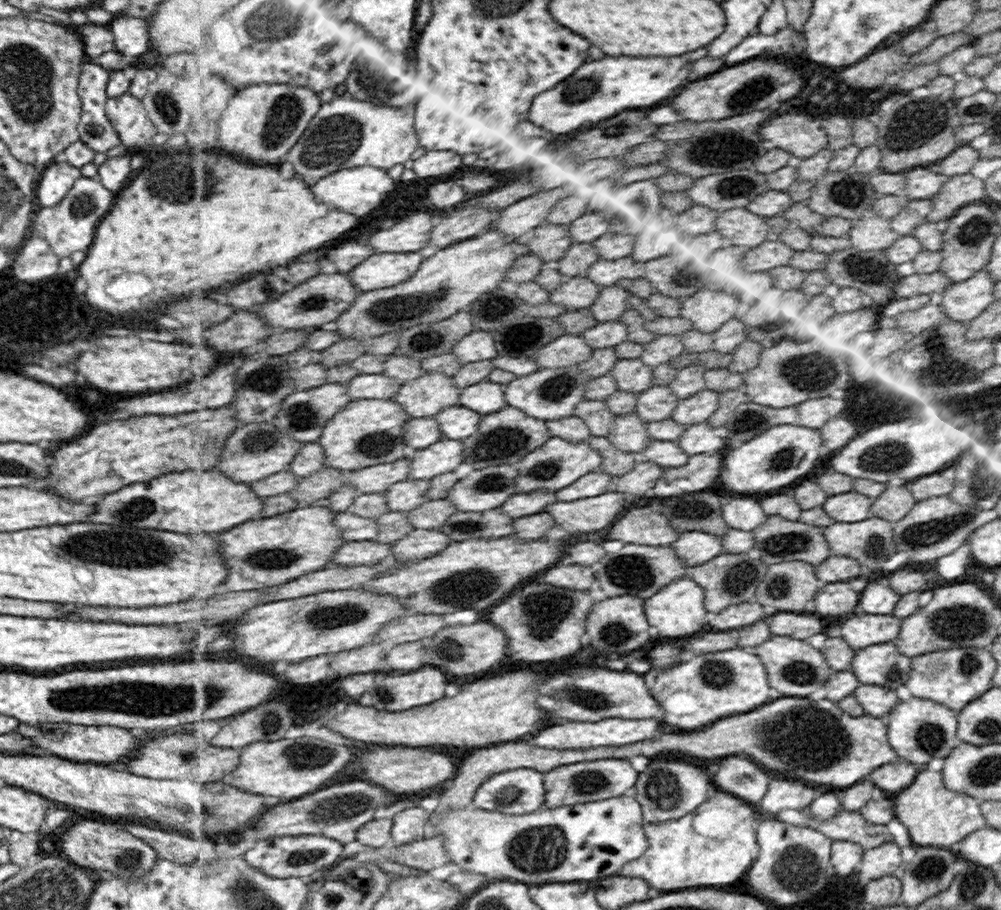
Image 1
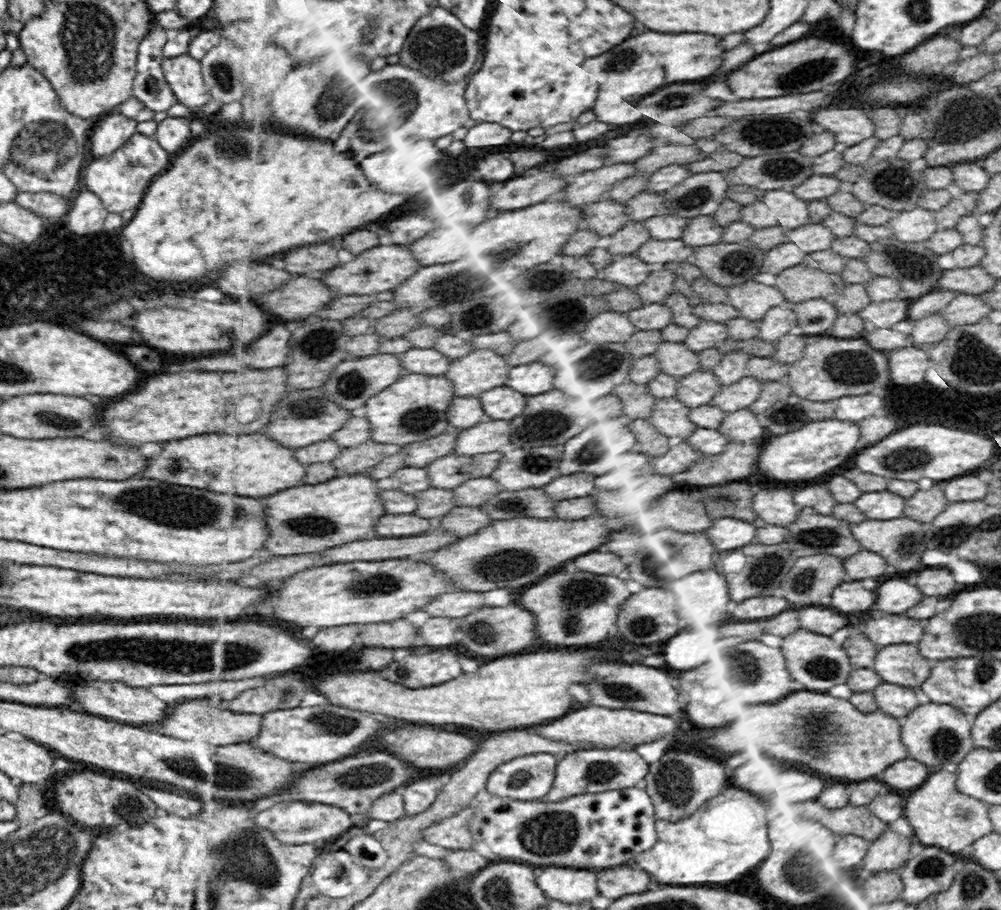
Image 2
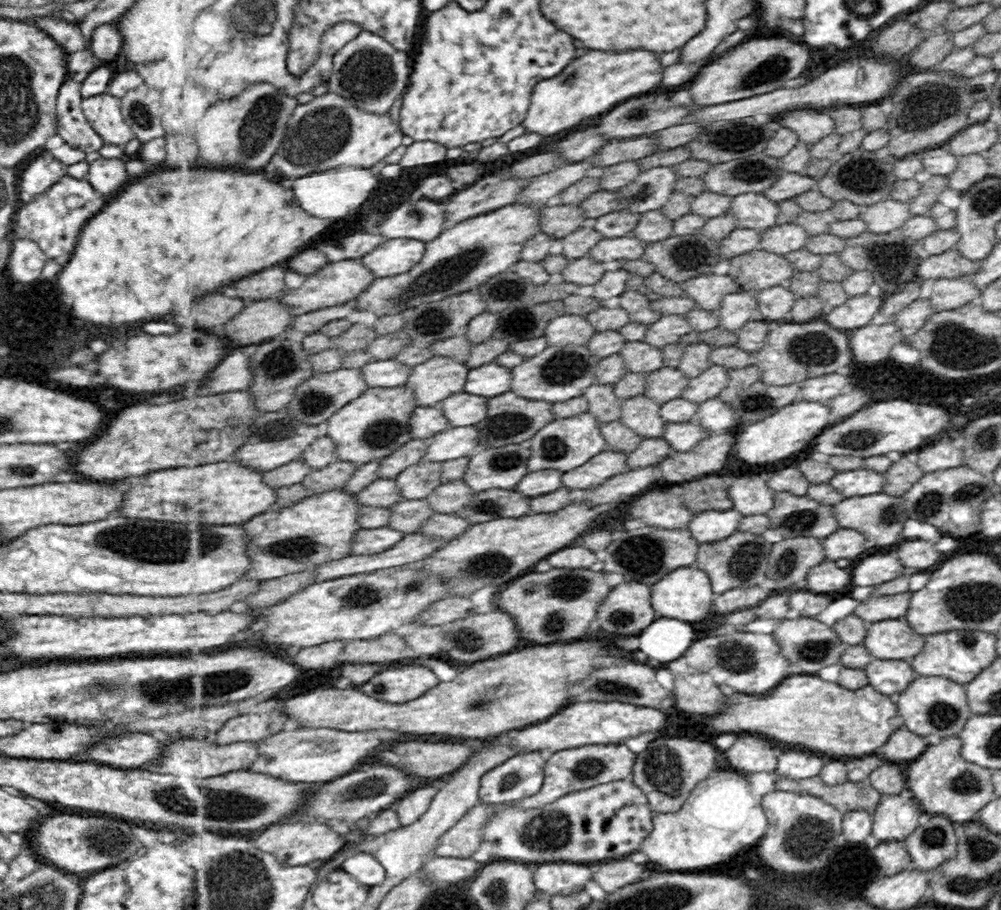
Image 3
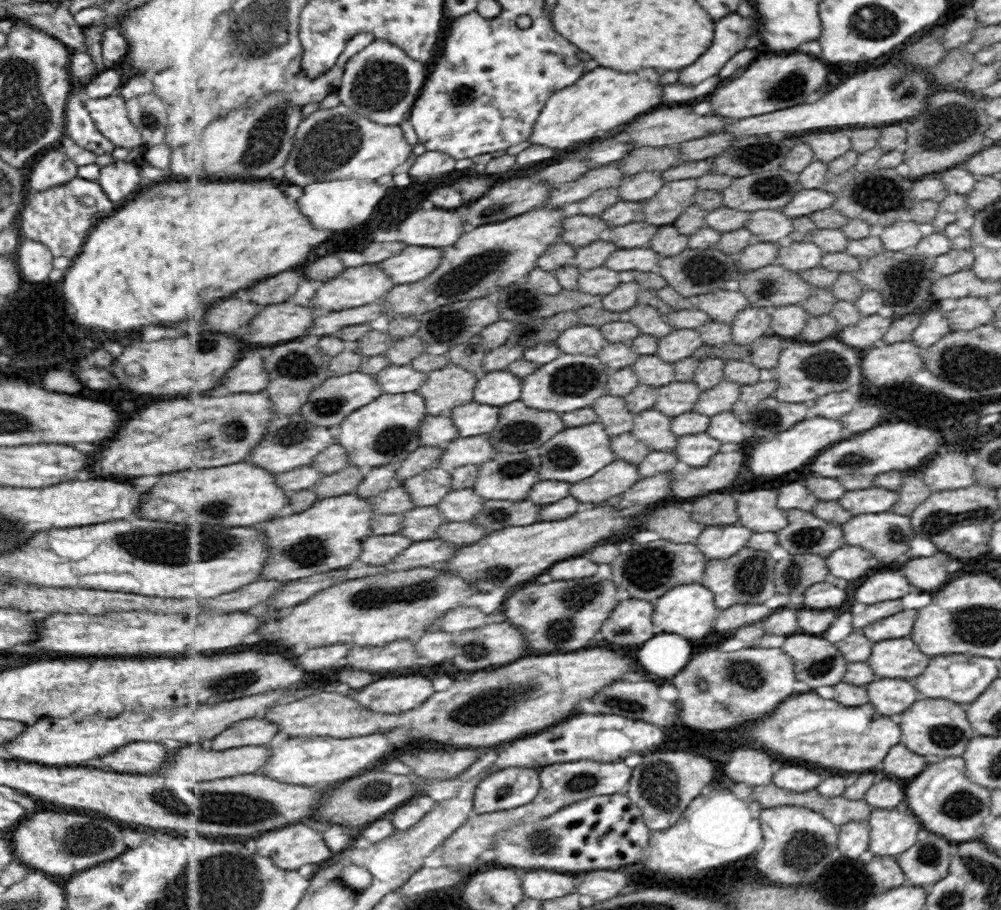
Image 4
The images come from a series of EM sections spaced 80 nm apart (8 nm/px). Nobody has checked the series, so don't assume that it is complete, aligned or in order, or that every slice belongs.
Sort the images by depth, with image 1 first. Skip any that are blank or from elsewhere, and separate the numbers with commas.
1, 2, 3, 4

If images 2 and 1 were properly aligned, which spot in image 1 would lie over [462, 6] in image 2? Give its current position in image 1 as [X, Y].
[393, 31]

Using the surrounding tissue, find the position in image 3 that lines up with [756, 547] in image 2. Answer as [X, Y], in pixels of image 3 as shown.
[729, 537]

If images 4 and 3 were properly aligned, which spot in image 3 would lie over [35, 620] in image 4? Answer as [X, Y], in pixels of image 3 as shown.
[37, 621]

